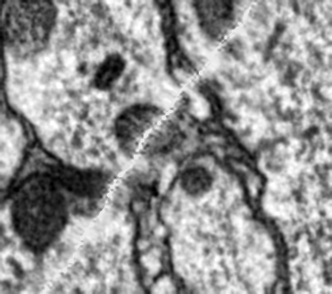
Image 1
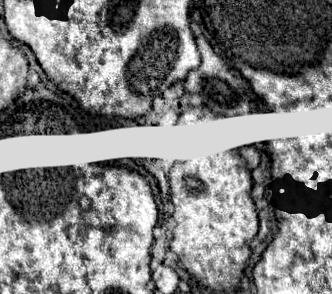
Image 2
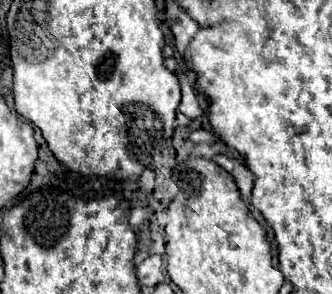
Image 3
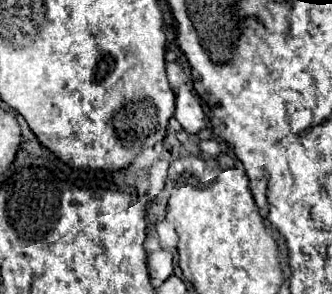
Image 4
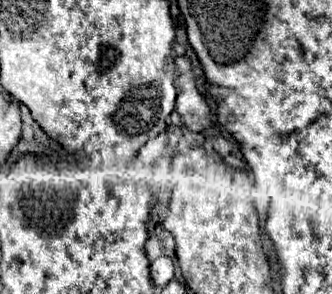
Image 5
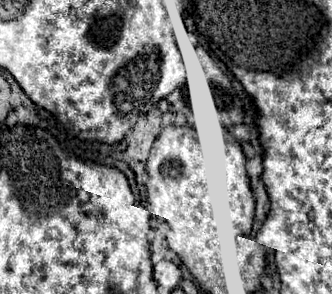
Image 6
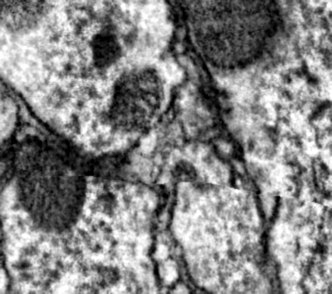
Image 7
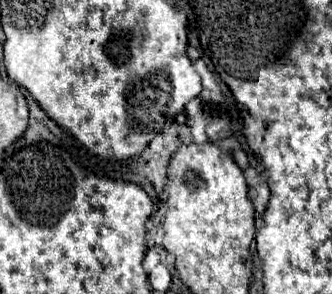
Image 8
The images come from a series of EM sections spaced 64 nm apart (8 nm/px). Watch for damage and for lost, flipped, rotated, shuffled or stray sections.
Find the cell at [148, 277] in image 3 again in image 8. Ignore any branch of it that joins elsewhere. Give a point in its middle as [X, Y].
[161, 278]

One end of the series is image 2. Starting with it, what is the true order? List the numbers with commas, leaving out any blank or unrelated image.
2, 6, 8, 7, 5, 4, 1, 3

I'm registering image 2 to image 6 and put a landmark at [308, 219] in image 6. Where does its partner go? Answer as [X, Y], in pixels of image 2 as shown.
[311, 235]

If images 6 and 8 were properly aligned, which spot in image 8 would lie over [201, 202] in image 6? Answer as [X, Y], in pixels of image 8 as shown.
[219, 210]

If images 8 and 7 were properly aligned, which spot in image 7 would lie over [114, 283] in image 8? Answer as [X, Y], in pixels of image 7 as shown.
[124, 277]

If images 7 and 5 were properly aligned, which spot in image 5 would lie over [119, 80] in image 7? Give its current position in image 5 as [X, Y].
[123, 80]

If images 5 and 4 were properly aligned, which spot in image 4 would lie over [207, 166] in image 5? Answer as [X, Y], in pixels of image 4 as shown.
[204, 167]

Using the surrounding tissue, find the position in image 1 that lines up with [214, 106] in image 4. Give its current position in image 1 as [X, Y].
[226, 99]

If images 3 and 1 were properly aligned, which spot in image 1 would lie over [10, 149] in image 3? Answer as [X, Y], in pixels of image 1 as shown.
[1, 148]

